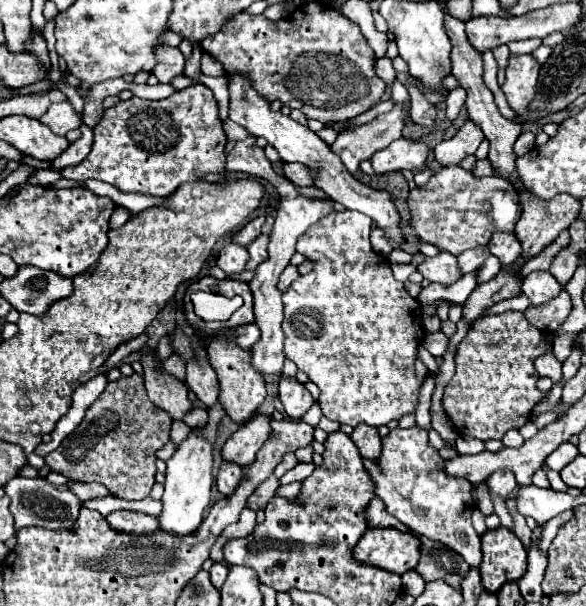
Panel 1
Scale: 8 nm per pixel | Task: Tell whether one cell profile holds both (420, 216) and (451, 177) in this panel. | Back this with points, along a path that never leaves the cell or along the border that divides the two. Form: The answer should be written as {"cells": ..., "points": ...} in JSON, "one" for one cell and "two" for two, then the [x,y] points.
{"cells":"one","points":[[422,208],[441,193]]}

